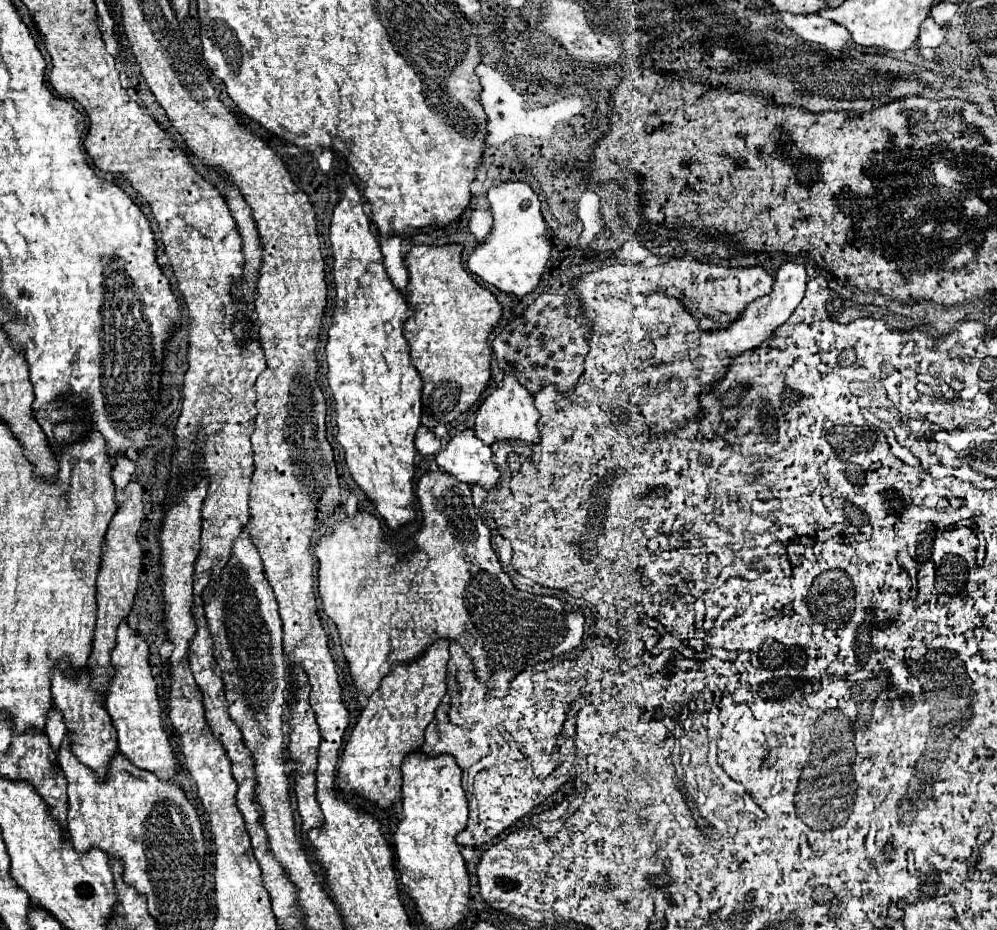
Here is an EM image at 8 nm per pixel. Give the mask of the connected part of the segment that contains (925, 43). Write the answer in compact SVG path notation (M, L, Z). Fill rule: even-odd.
M929 15L929 17L925 19L925 25L921 27L917 45L919 45L919 47L933 47L933 49L935 49L935 47L939 47L943 41L945 41L945 29L943 29L941 25L937 25L937 23L933 21L933 17Z

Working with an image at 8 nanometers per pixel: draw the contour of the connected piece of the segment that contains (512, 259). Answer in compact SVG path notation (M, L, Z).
M501 181L487 191L487 199L493 209L493 227L485 241L473 249L467 267L499 291L519 297L527 295L541 281L543 269L551 257L551 245L545 237L547 223L543 221L537 193L523 181Z

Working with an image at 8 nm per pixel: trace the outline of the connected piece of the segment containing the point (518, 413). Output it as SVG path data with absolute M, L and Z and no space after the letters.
M505 373L503 381L499 381L493 387L491 395L485 397L485 401L475 413L475 435L481 441L485 441L485 445L491 445L493 441L499 441L499 439L523 439L529 443L537 443L539 441L539 429L537 429L539 417L541 415L533 405L531 393L517 381L515 373Z

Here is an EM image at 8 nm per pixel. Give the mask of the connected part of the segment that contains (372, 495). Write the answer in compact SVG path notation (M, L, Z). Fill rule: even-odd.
M339 171L335 175L337 189L341 199L333 209L331 217L331 247L333 247L333 277L337 289L337 301L333 311L333 323L329 327L327 337L327 379L335 399L337 411L337 441L345 449L345 461L351 471L355 483L365 491L365 495L377 505L379 515L387 521L389 527L397 529L415 519L415 503L413 503L413 457L415 449L415 433L421 421L421 377L417 369L411 365L409 343L403 337L403 325L409 317L417 313L417 309L407 301L407 295L399 291L385 267L383 253L379 249L377 237L371 233L371 221L363 211L363 199L357 191L351 175Z

